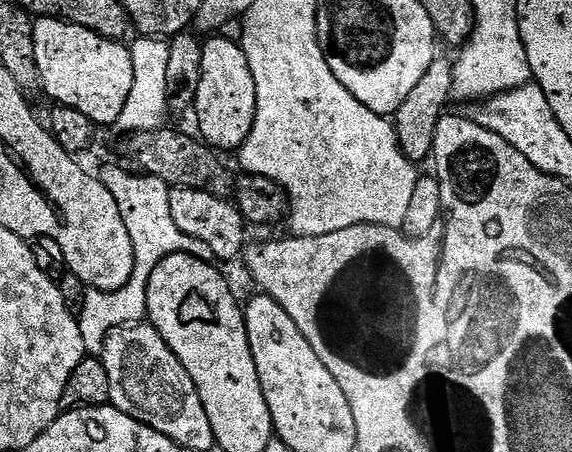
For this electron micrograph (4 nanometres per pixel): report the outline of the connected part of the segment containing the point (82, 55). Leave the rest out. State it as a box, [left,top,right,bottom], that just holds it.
[33,19,133,128]

